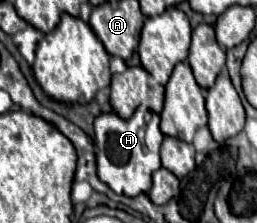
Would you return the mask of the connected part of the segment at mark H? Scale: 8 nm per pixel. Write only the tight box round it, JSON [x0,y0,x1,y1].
[95,108,163,196]

